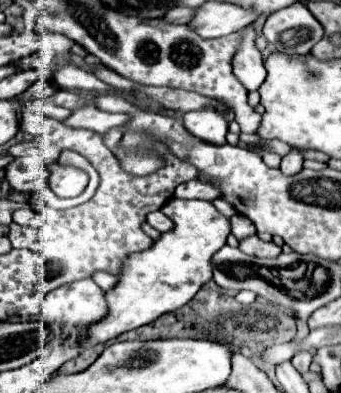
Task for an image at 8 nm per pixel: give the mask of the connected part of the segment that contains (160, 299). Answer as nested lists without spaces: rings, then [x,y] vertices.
[[[177,198],[177,202],[171,202],[171,206],[165,208],[165,212],[175,222],[175,228],[163,234],[149,250],[127,258],[119,284],[107,292],[111,314],[107,314],[107,318],[103,318],[103,322],[91,330],[91,342],[87,342],[87,346],[107,342],[123,332],[155,322],[161,314],[185,306],[199,292],[199,288],[211,280],[209,260],[231,234],[229,218],[217,212],[211,202],[203,200]]]

